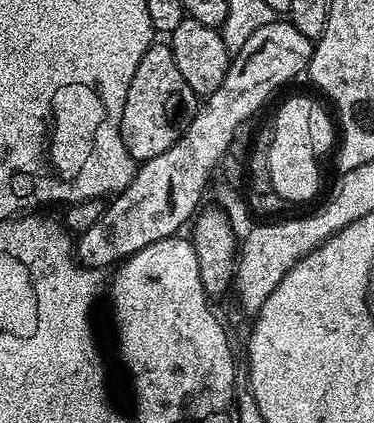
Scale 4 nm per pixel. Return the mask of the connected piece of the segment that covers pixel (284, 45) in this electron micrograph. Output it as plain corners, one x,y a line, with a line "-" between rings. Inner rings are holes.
275,19
253,32
244,45
233,54
228,71
224,75
224,83
216,87
216,91
205,98
198,106
198,112
190,121
185,133
164,151
164,155
156,155
156,159
148,159
141,162
134,170
132,183
124,187
122,192
117,194
103,208
102,213
88,227
88,231
80,234
76,241
76,260
79,265
102,271
105,265
113,266
123,259
131,257
136,251
148,247
148,243
156,243
160,239
181,234
182,224
189,222
191,218
199,212
203,204
202,196
206,193
206,180
210,177
210,172
217,170
222,163
222,157
228,151
232,143
232,135
236,130
243,128
247,124
246,120
277,91
281,85
286,85
297,73
307,72
310,56
314,54
314,45
311,38
300,35
296,27
290,25
289,20

